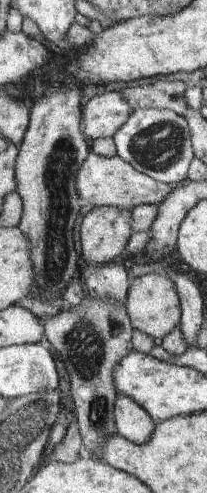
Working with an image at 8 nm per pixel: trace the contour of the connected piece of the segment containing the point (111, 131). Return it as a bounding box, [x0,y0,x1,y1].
[85,91,133,140]

